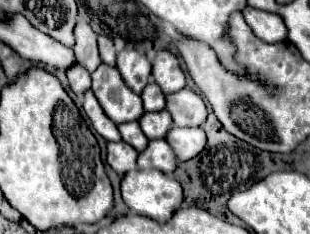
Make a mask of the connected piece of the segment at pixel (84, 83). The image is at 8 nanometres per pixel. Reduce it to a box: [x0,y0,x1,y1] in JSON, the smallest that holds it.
[67,65,91,95]

